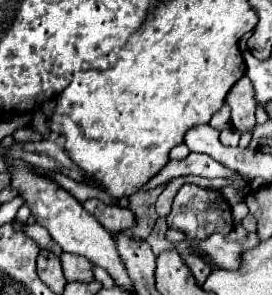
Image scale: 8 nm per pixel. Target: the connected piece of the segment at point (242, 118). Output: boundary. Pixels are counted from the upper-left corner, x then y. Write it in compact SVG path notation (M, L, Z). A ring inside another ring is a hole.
M244 75L228 93L228 101L232 107L232 125L242 135L246 131L254 131L256 127L256 97L252 81Z

